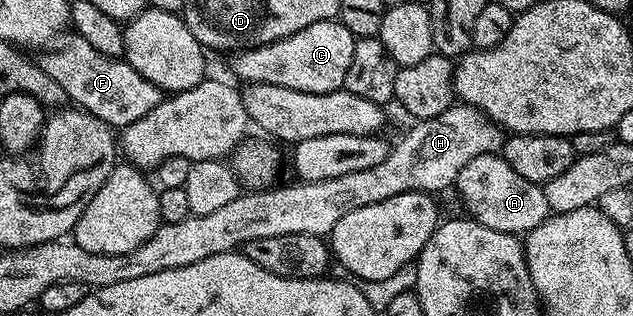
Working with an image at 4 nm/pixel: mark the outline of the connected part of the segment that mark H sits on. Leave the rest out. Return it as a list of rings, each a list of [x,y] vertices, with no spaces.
[[[453,105],[444,113],[438,113],[433,119],[421,119],[411,124],[413,127],[401,137],[397,143],[391,144],[386,161],[373,165],[371,169],[358,169],[358,173],[342,173],[342,177],[330,177],[326,181],[291,181],[285,187],[273,186],[262,191],[249,190],[234,201],[229,201],[222,209],[205,215],[189,215],[186,221],[174,221],[174,243],[184,247],[180,257],[170,261],[170,269],[178,269],[182,265],[194,265],[194,261],[202,261],[206,257],[214,257],[218,253],[235,251],[243,248],[245,243],[258,241],[258,237],[286,237],[290,233],[306,233],[321,237],[331,236],[334,225],[346,217],[346,213],[354,213],[354,209],[362,209],[366,205],[378,205],[378,201],[386,201],[386,197],[398,197],[398,193],[411,191],[427,191],[437,193],[451,188],[463,166],[479,154],[499,152],[504,146],[505,132],[497,127],[491,119],[487,119],[476,107]]]

